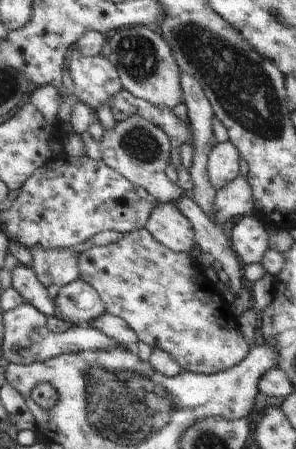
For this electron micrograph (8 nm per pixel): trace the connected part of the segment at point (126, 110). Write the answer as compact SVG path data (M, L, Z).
M119 91L119 95L115 95L115 99L111 99L111 111L117 123L131 119L131 117L143 117L145 121L161 127L173 145L173 157L171 157L171 167L175 169L175 173L179 173L181 169L181 145L193 145L195 147L195 139L199 139L195 135L195 127L193 123L187 119L179 119L171 107L159 107L155 103L149 103L145 99L139 99L135 95L131 95L129 91Z

